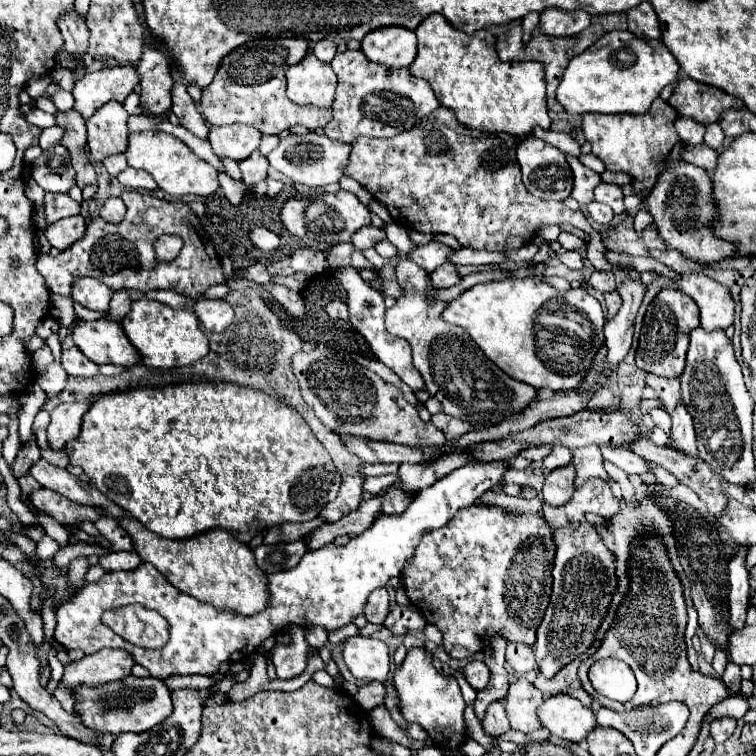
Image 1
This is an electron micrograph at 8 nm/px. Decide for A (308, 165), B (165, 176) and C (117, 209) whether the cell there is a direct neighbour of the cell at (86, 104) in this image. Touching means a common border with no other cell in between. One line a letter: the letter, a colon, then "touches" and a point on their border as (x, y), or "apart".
A: apart
B: apart
C: apart

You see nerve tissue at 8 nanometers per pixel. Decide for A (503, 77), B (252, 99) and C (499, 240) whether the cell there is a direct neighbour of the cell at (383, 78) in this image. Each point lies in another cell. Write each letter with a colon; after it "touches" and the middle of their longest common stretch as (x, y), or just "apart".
A: touches (426, 81)
B: touches (331, 118)
C: touches (396, 134)

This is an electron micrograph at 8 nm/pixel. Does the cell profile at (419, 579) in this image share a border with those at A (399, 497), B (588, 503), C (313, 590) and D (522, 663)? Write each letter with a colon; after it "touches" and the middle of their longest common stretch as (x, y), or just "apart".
A: apart
B: touches (551, 577)
C: touches (432, 530)
D: touches (521, 643)

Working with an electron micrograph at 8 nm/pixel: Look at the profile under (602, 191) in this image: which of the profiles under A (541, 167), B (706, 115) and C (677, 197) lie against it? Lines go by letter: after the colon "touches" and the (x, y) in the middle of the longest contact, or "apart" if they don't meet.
A: apart
B: apart
C: apart

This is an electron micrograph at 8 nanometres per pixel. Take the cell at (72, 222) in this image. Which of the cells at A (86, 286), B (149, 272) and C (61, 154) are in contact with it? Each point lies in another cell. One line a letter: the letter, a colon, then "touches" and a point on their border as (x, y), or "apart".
A: apart
B: touches (76, 240)
C: apart

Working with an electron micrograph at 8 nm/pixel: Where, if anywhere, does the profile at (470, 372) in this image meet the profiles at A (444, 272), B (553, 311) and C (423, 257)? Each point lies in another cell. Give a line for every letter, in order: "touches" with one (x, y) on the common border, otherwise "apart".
A: touches (431, 281)
B: touches (483, 351)
C: touches (417, 264)

